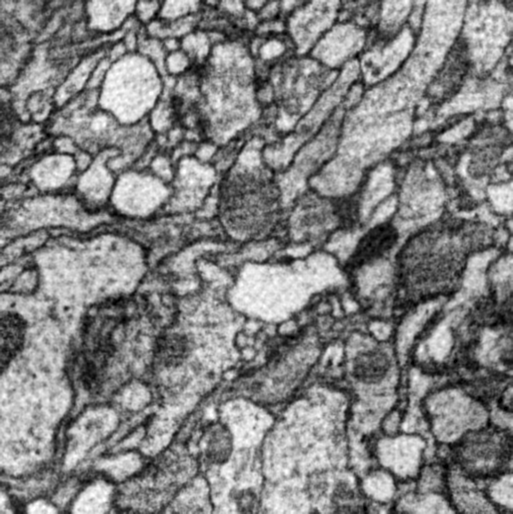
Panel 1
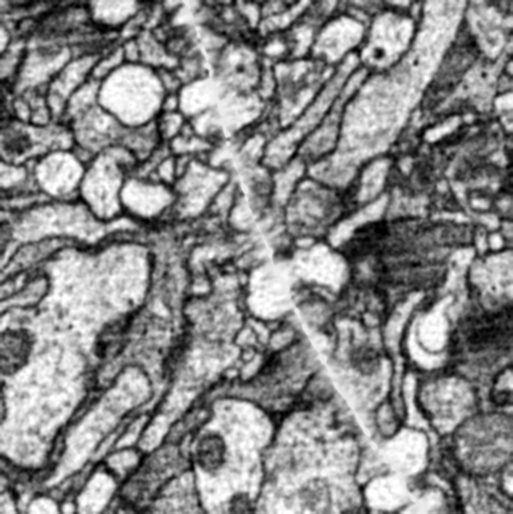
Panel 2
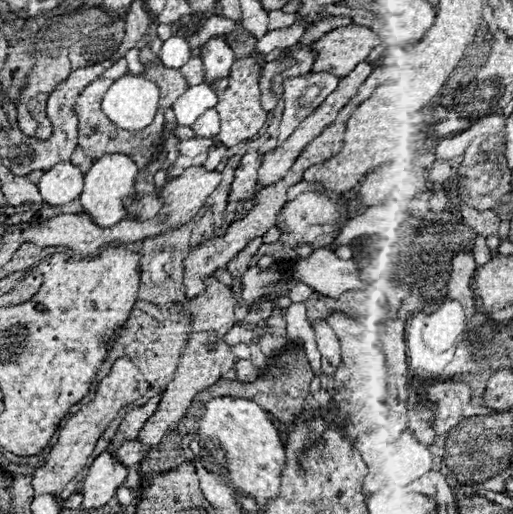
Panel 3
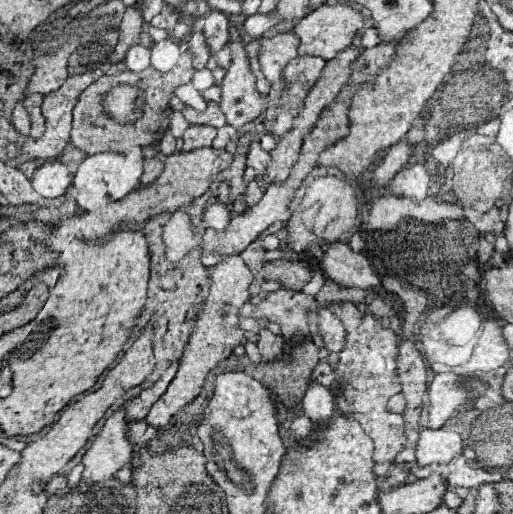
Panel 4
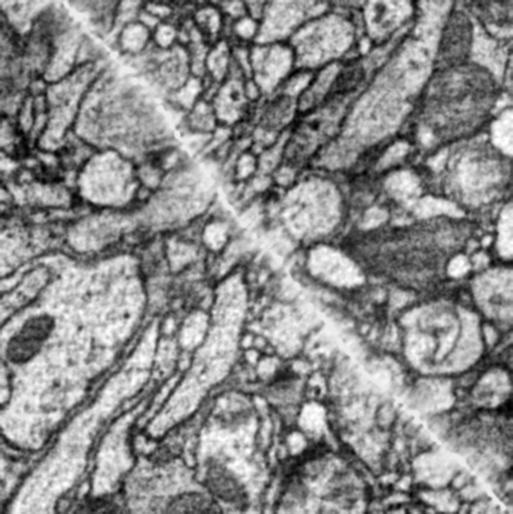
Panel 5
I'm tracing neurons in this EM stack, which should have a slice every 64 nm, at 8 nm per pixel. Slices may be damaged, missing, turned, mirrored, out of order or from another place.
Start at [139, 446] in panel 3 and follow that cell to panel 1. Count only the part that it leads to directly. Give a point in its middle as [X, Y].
[121, 467]

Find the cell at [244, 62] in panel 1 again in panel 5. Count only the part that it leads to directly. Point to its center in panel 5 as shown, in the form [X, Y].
[231, 105]

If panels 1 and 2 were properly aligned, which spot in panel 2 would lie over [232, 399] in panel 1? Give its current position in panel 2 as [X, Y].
[228, 401]

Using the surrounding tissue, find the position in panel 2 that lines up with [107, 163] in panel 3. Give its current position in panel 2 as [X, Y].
[105, 154]

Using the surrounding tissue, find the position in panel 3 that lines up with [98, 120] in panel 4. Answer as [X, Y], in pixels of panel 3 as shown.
[105, 121]

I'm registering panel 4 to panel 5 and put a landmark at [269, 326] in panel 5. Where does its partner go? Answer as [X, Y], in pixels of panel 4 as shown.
[273, 307]

